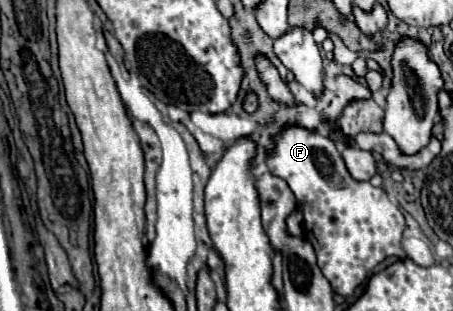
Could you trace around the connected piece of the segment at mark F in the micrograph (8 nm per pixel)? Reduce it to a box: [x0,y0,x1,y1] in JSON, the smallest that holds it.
[267,123,405,295]

